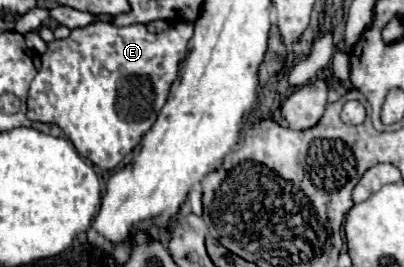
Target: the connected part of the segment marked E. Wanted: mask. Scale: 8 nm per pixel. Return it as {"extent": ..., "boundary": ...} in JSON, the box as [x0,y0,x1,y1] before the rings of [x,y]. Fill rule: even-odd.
{"extent":[28,21,194,169],"boundary":[[[106,21],[72,29],[70,37],[50,43],[48,51],[42,55],[42,67],[28,93],[28,119],[58,125],[84,159],[90,159],[102,169],[114,169],[154,125],[178,77],[178,63],[186,57],[192,31],[194,27],[186,23],[172,25],[162,33],[150,33],[144,25],[114,27]]]}

